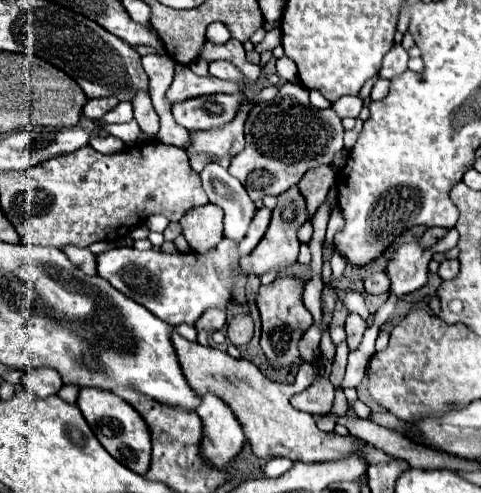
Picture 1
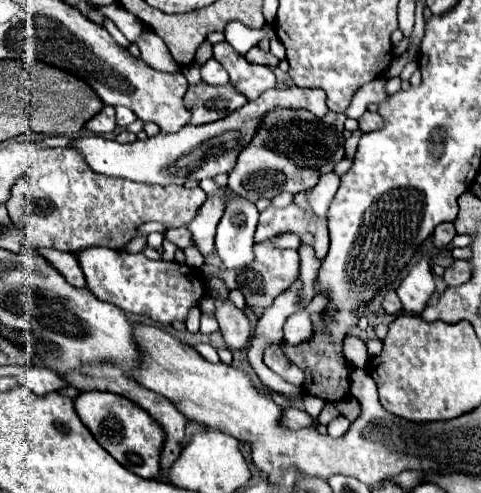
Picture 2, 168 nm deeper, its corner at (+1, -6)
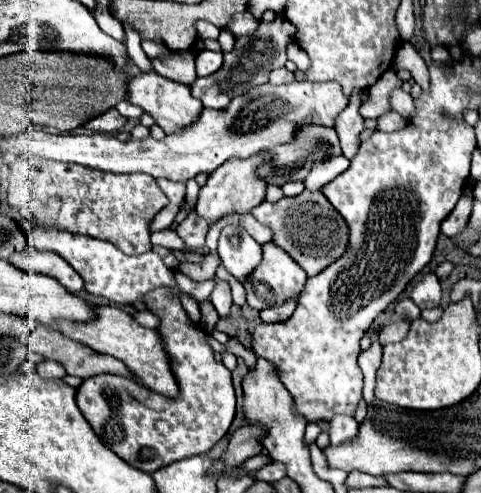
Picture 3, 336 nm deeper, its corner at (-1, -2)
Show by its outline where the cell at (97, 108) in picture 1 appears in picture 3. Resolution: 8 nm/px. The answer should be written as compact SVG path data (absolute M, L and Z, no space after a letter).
M111 108L111 110L107 110L105 114L99 114L97 118L89 120L89 122L85 124L85 128L95 130L95 132L119 132L119 130L125 126L125 122L127 122L127 120L125 120L115 108Z

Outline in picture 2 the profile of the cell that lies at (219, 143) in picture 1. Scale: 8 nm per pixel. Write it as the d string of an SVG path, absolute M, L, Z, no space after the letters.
M289 86L283 90L271 88L265 90L257 100L247 102L245 106L237 108L223 120L215 120L201 126L187 124L175 134L157 134L153 138L135 140L133 144L121 144L117 140L107 140L103 136L83 136L75 138L69 146L77 150L85 160L85 164L97 174L127 178L143 184L161 184L161 186L185 184L187 180L203 180L213 178L217 174L229 174L231 168L235 168L237 164L239 152L247 148L253 136L257 134L265 114L277 108L289 108L289 110L309 110L311 114L323 118L329 112L325 98L327 96L321 90L305 90L297 86Z

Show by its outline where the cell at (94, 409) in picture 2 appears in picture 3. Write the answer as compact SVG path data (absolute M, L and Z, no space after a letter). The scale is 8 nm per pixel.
M167 288L153 290L145 300L147 308L161 318L159 332L165 338L167 354L171 346L173 370L177 372L181 394L177 398L167 398L141 388L129 378L95 376L87 378L77 388L75 400L105 446L127 464L151 474L171 462L209 452L227 434L233 422L235 392L231 372L215 360L205 332L187 318L181 302L171 298Z

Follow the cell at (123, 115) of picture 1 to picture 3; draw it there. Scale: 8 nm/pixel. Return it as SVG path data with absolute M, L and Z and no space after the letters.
M119 102L117 106L115 106L117 110L119 110L119 114L121 116L125 116L125 118L139 118L143 112L141 112L141 108L139 106L133 106L133 104L129 104L129 102Z

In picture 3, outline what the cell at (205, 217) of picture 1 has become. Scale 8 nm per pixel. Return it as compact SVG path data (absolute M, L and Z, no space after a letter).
M251 156L247 160L227 160L227 164L221 164L221 168L209 174L207 184L201 188L195 212L203 216L203 220L207 220L209 224L215 224L223 216L229 216L235 212L237 214L251 212L255 206L259 206L265 200L267 184L255 176L255 170L259 164L263 164L263 156Z

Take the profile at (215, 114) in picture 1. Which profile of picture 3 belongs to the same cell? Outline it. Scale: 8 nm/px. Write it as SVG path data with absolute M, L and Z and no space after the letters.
M279 14L275 22L271 24L259 24L257 32L249 38L237 38L233 52L225 54L225 62L223 66L205 78L197 78L191 84L191 94L193 98L201 100L205 108L213 108L213 110L223 110L227 108L227 104L235 98L235 96L243 96L249 88L255 88L263 82L269 80L269 72L279 66L275 60L281 60L281 68L285 66L285 48L289 42L293 42L293 34L295 28Z

